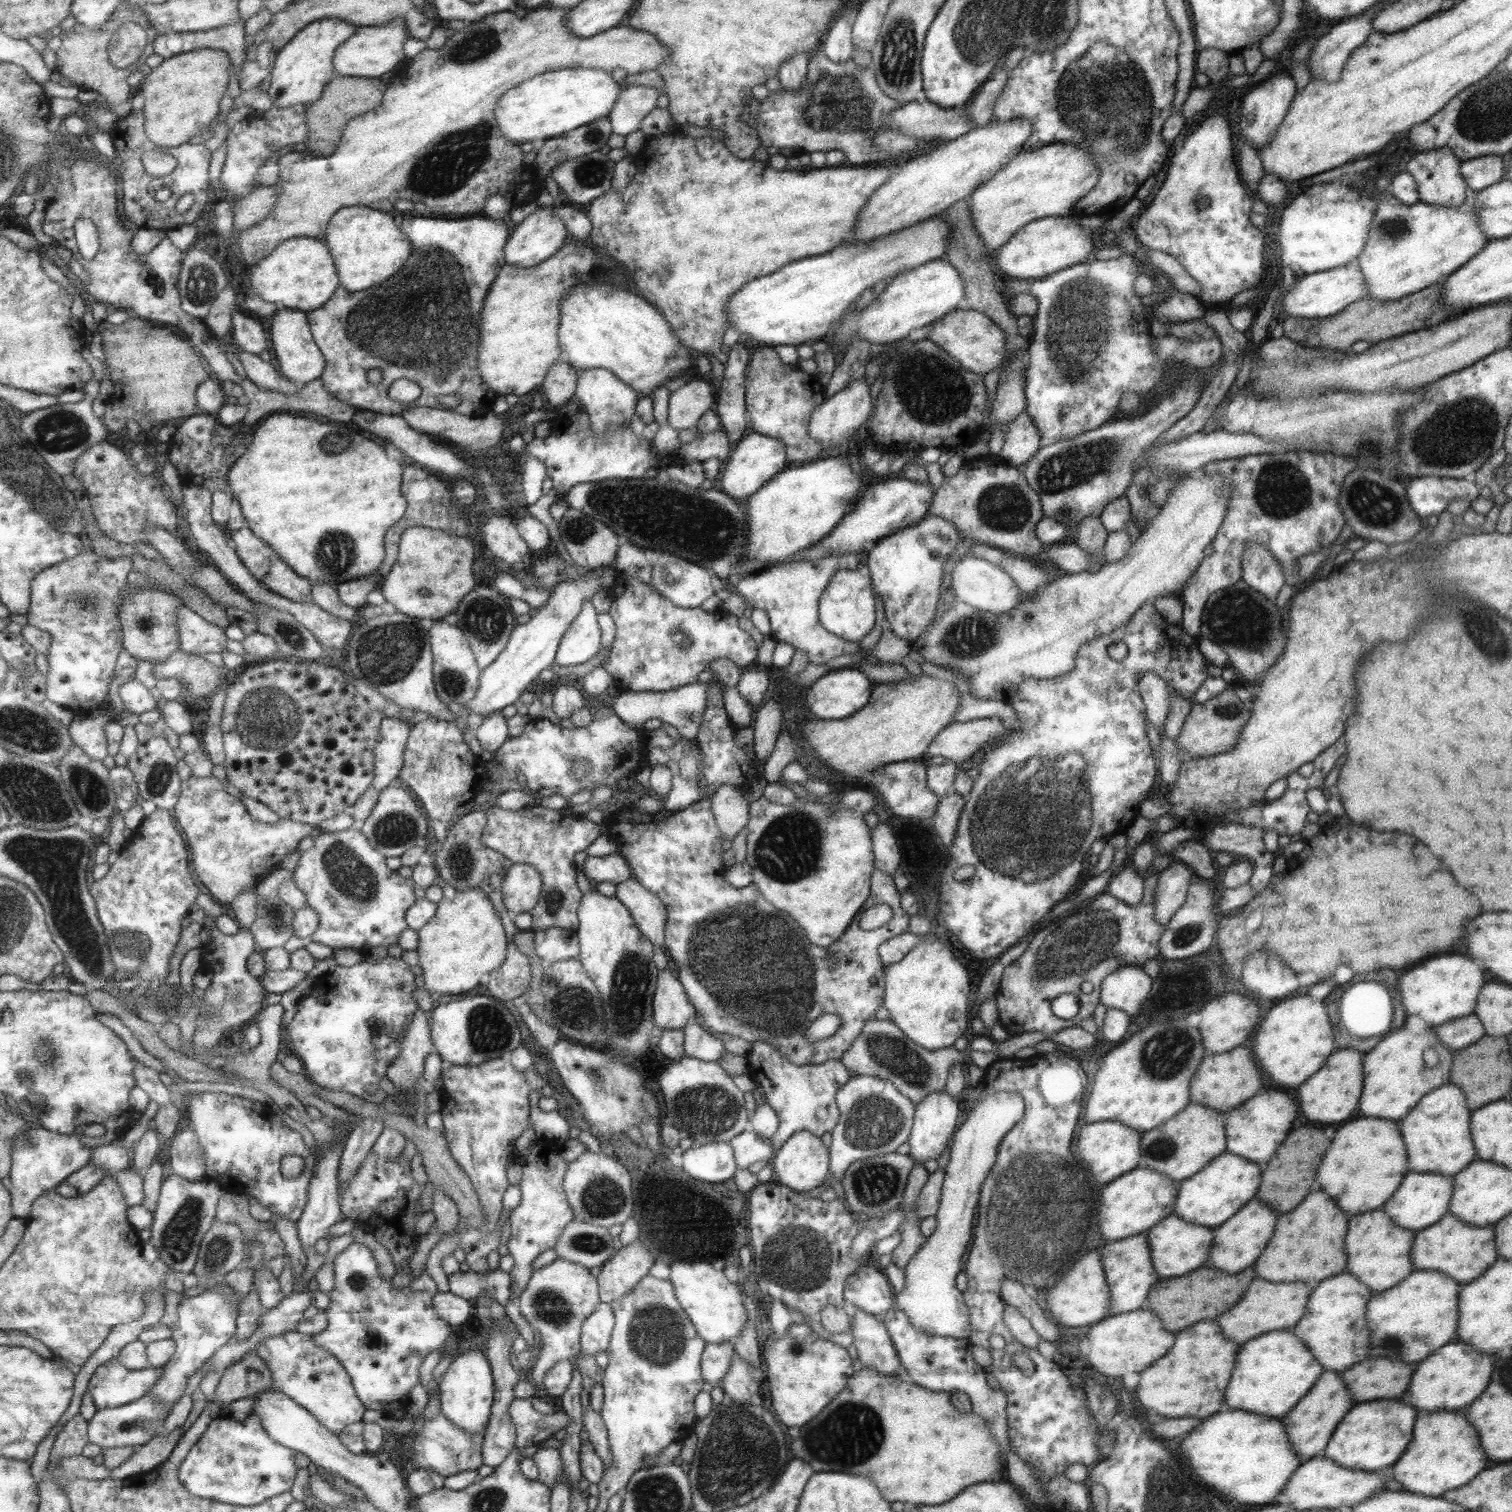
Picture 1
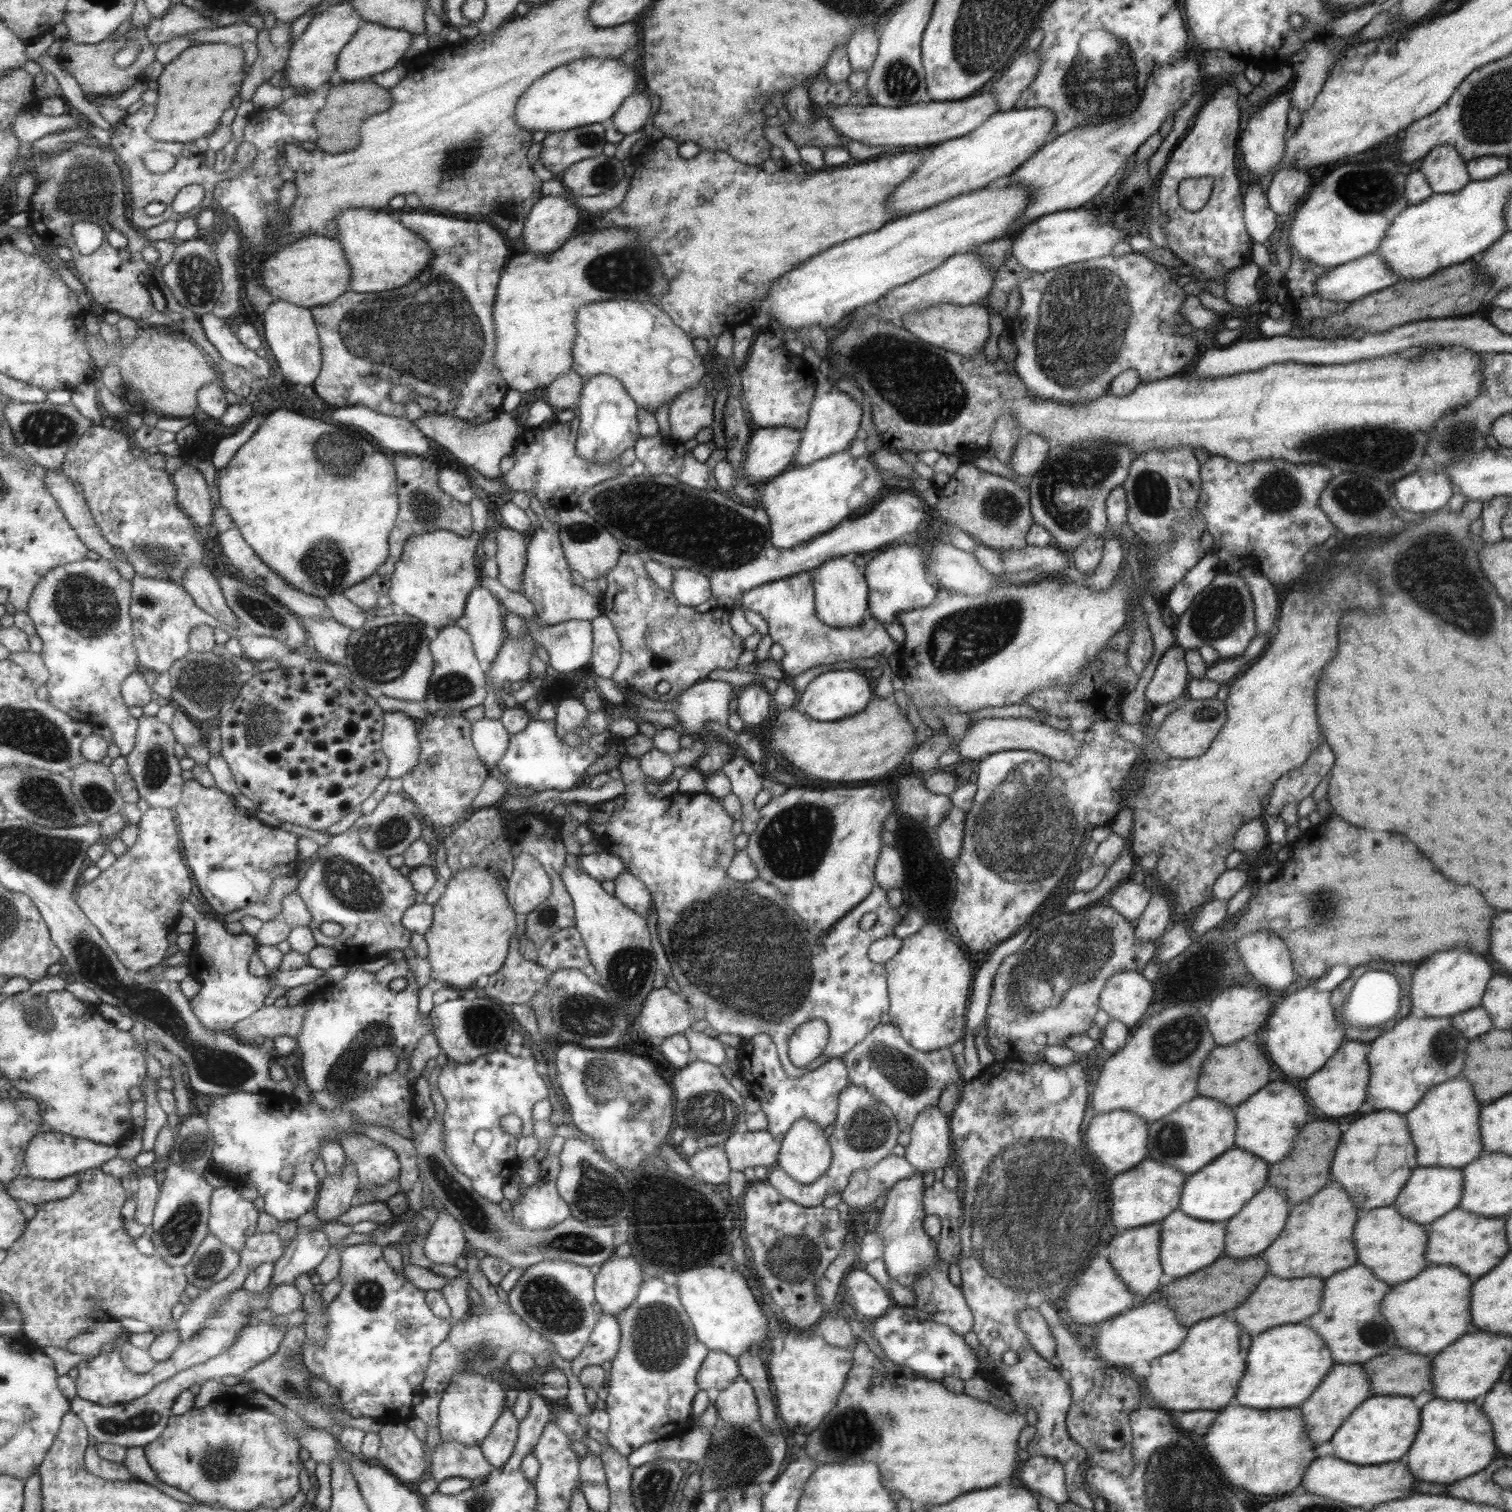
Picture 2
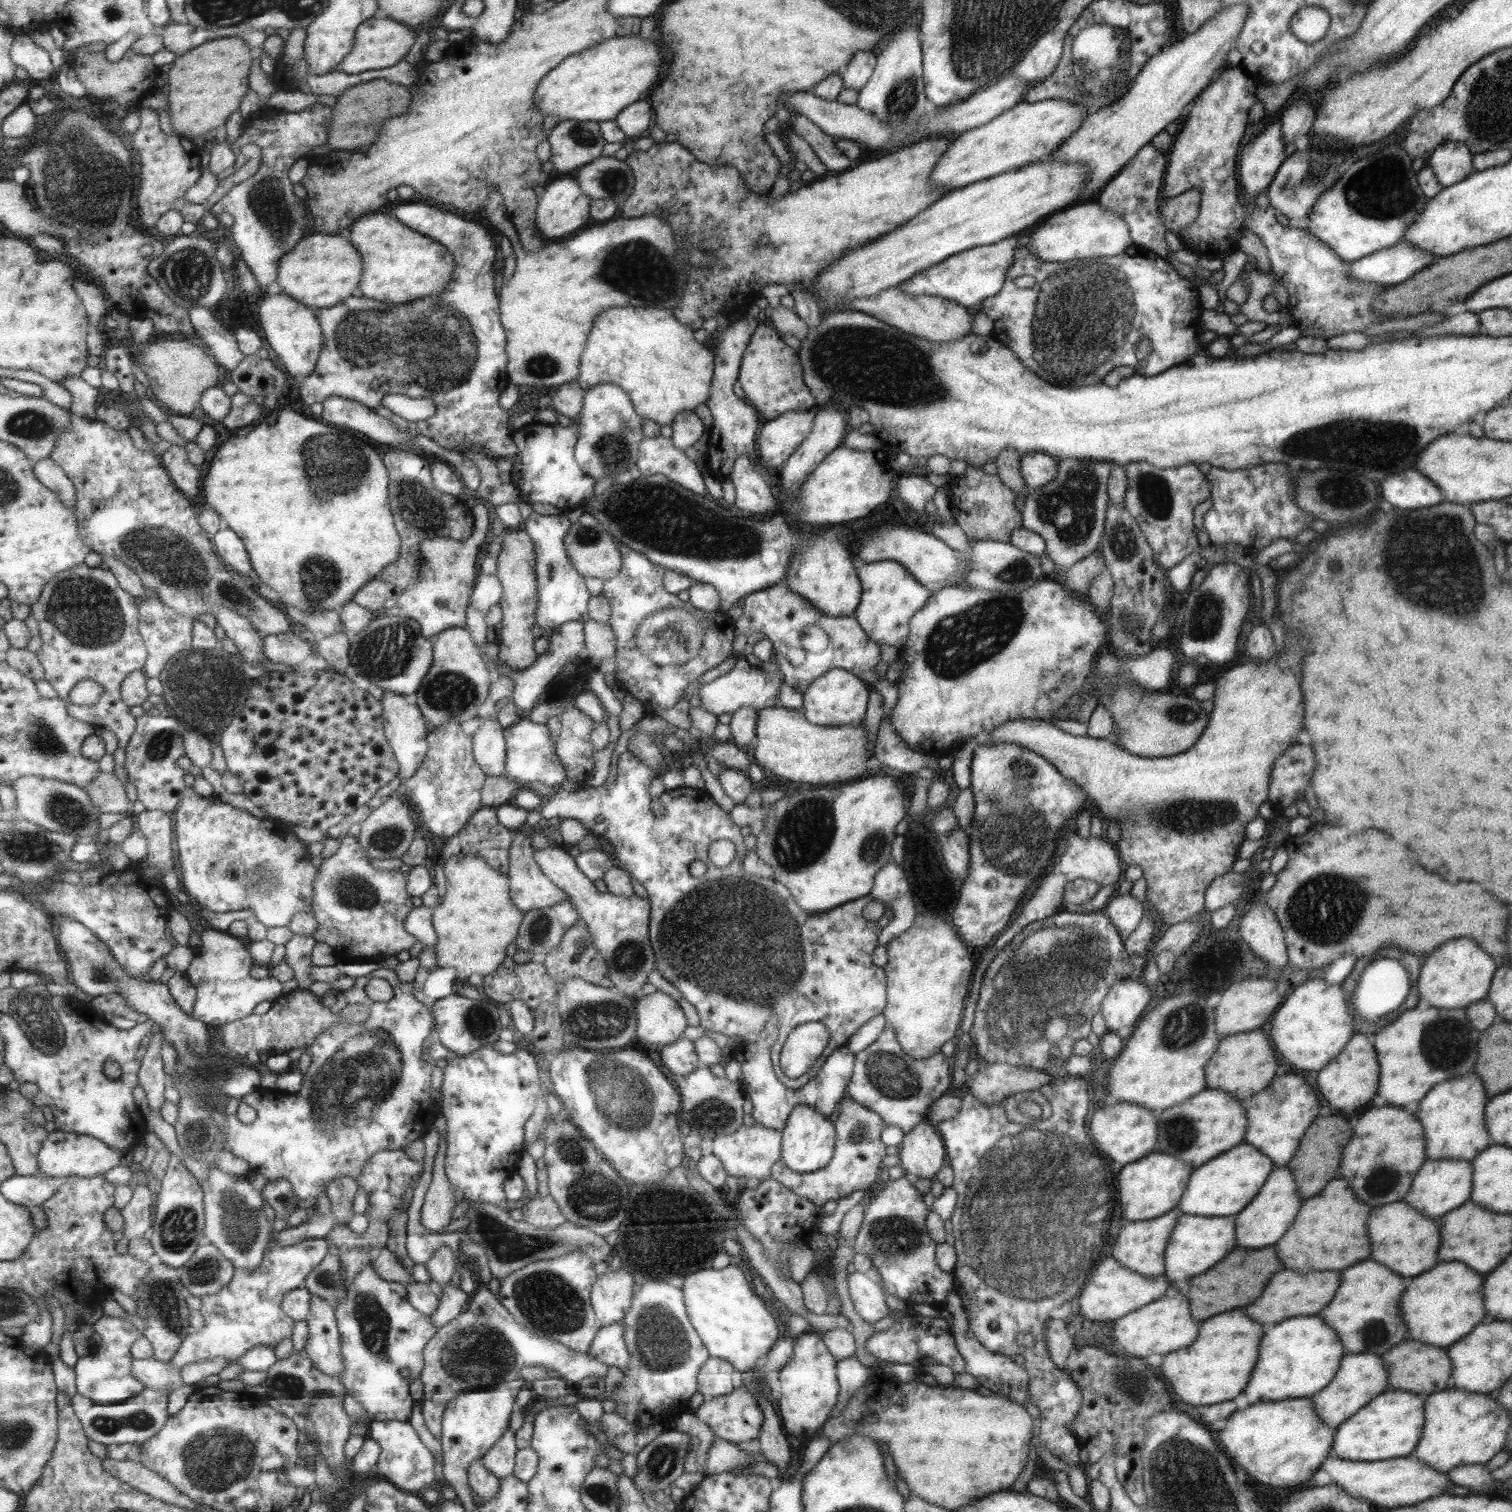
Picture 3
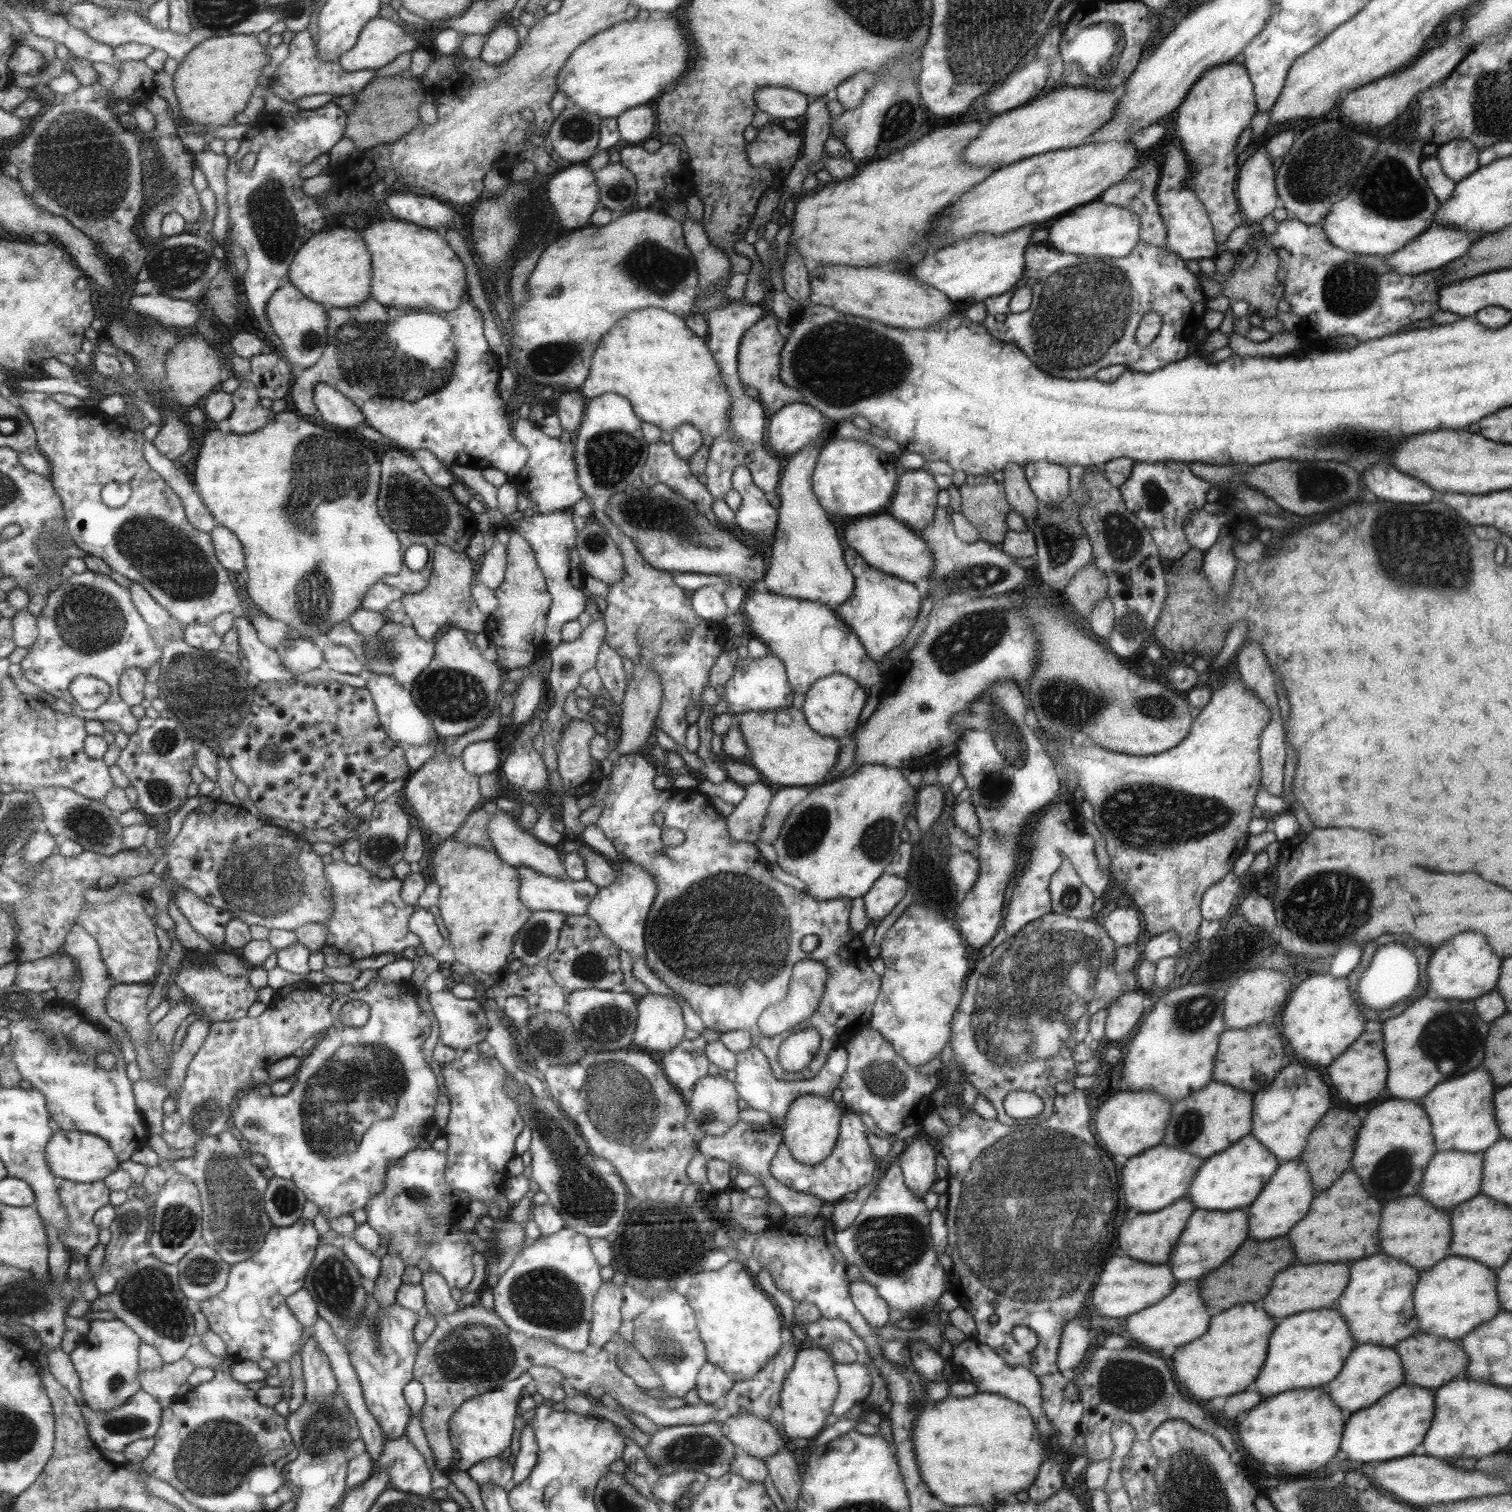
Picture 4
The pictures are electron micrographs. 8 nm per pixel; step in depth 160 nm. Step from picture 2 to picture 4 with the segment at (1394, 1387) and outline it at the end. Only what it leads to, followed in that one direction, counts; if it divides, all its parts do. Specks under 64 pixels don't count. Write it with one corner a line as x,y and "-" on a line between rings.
1419,1332
1411,1338
1405,1338
1403,1342
1398,1342
1394,1348
1403,1365
1405,1382
1419,1384
1419,1386
1425,1386
1425,1388
1443,1386
1445,1382
1453,1380
1457,1374
1465,1372
1468,1365
1467,1356
1463,1354
1461,1346
1457,1346
1453,1340
1435,1338
1433,1334
1427,1334
1427,1332

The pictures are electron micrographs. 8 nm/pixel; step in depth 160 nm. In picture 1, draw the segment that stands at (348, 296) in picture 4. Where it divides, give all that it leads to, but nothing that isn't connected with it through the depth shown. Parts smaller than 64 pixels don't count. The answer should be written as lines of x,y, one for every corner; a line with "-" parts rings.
291,238
265,260
251,267
251,286
267,302
276,302
280,308
289,307
304,311
321,308
336,293
341,284
331,248
317,238

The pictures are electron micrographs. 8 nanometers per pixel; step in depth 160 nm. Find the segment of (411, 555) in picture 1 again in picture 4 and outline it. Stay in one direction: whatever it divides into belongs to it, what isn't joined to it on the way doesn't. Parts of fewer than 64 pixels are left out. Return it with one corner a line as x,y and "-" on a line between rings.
433,544
428,578
425,589
416,594
404,594
400,599
401,609
411,619
411,626
423,640
437,638
449,626
473,634
484,631
487,617
477,610
472,598
473,564
464,551
451,550
444,544

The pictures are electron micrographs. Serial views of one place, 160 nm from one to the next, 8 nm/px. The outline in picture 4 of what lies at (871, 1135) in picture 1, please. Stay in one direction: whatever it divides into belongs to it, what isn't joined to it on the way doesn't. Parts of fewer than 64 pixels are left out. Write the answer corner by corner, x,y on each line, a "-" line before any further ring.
853,1112
851,1114
841,1114
839,1133
831,1154
814,1165
797,1162
791,1156
784,1142
781,1141
770,1160
771,1176
783,1186
787,1186
797,1193
811,1194
812,1197
819,1198
826,1204
839,1202
848,1194
854,1195
865,1184
875,1179
873,1168
875,1168
876,1156
872,1153
866,1141
867,1128
860,1117

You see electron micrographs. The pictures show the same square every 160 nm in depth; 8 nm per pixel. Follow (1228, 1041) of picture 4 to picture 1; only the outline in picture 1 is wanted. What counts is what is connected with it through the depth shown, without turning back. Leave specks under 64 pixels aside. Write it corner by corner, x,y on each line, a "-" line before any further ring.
1237,1046
1223,1054
1203,1054
1203,1060
1189,1081
1189,1099
1219,1112
1229,1112
1251,1098
1261,1088
1261,1074
1255,1066
1251,1052
1245,1046

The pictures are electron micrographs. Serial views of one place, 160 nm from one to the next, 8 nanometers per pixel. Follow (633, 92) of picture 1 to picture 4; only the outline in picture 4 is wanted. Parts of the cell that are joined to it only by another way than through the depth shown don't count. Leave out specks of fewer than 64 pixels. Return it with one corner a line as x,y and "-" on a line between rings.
640,105
623,112
616,119
621,140
631,143
640,143
656,136
656,114
653,107

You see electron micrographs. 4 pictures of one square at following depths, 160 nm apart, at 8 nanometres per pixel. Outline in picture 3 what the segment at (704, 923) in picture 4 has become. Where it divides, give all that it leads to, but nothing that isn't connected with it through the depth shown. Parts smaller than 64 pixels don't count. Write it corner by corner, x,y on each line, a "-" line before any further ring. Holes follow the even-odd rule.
625,751
619,754
615,762
615,774
612,785
603,783
573,792
559,788
543,799
536,810
545,820
579,820
588,828
590,834
604,836
612,844
612,853
619,860
619,867
632,874
647,892
650,902
648,939
656,969
694,1006
700,1027
727,1037
740,1036
744,1043
755,1042
766,1020
775,1015
778,1020
778,1035
770,1048
772,1070
781,1085
789,1089
802,1088
817,1075
819,1068
832,1052
839,1047
845,1047
848,1038
859,1026
881,1014
885,1006
884,969
875,966
870,958
880,929
875,921
867,921
861,917
863,905
872,898
867,895
820,913
808,913
796,904
785,885
771,878
765,880
765,904
763,888
759,886
725,888
723,898
723,888
719,888
719,882
729,882
729,876
743,878
745,872
742,864
747,855
743,836
739,833
739,827
730,820
730,814
723,811
704,788
689,788
683,784
661,793
658,798
664,813
657,818
649,810
652,799
647,791
649,783
656,775
655,770
645,766
633,753
-
719,838
730,840
735,850
733,860
723,868
717,868
707,858
708,846
-
693,861
699,861
706,866
705,876
701,877
705,880
717,880
715,886
713,882
709,882
709,890
693,890
701,888
703,884
687,872
687,866
-
809,1021
820,1022
827,1028
829,1040
826,1048
802,1076
795,1079
785,1077
780,1068
783,1043
793,1028

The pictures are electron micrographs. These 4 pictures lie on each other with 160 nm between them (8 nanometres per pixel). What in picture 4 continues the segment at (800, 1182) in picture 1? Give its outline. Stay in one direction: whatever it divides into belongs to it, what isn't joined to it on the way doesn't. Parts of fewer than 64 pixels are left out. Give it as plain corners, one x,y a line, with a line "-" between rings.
805,1094
795,1098
786,1110
786,1116
780,1125
782,1141
791,1156
801,1164
814,1165
831,1154
839,1133
841,1110
830,1098
821,1098
815,1094

